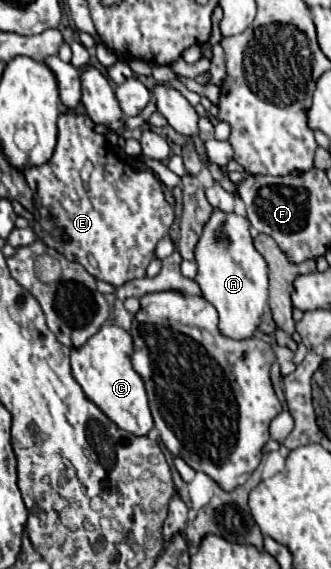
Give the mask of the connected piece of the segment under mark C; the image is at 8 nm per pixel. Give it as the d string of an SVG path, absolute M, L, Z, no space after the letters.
M104 323L96 335L92 335L82 347L72 349L72 373L84 389L86 397L94 401L120 429L134 435L148 435L154 427L148 409L148 397L142 377L134 371L132 363L132 337L128 331L114 323Z

